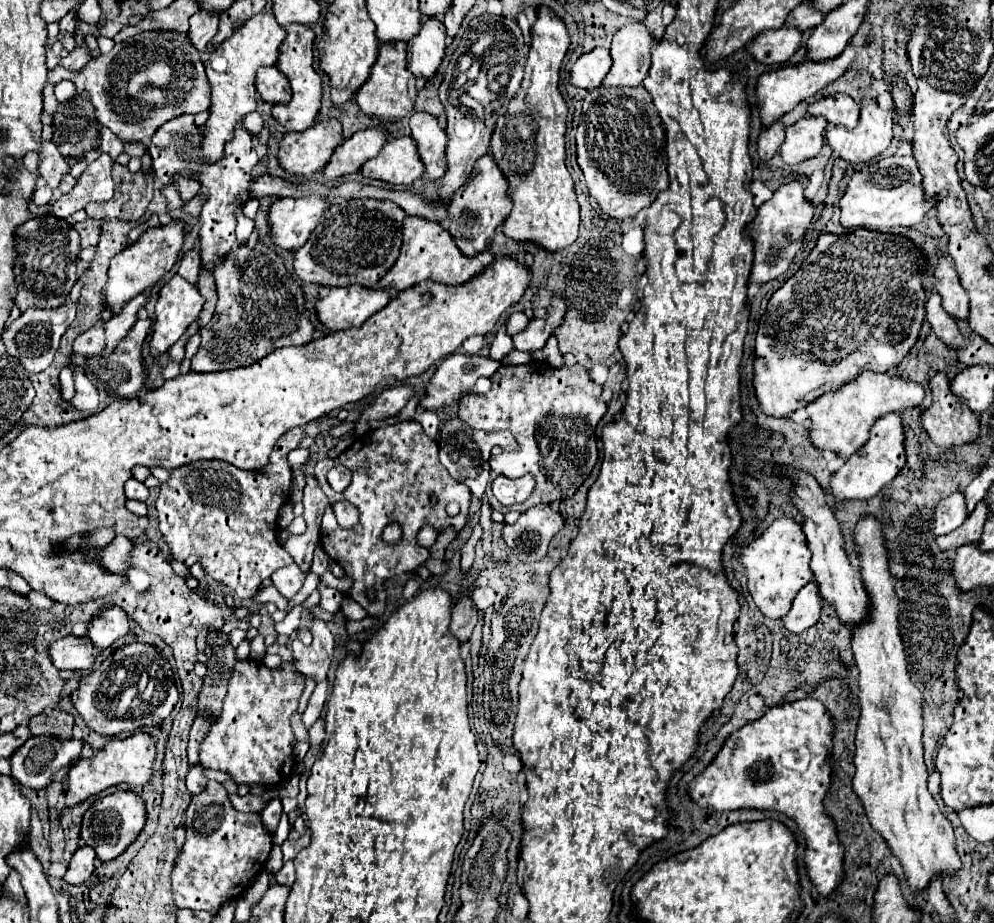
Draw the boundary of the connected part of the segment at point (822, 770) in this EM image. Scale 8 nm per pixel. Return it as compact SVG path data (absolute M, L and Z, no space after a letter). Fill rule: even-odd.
M812 697L770 707L760 719L736 729L718 755L688 785L692 801L704 809L770 809L792 817L806 839L806 875L822 897L830 895L842 881L842 855L834 821L824 813L823 800L830 785L828 753L832 749L834 723L824 705ZM796 747L810 749L810 765L804 773L788 771L780 763L780 753Z

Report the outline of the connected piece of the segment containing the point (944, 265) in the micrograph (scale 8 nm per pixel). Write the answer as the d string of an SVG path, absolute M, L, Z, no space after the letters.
M938 259L934 275L940 277L938 283L938 293L942 295L942 307L944 311L956 319L956 323L964 325L968 323L968 315L970 315L970 299L968 299L968 291L964 291L960 277L956 273L956 269L948 263L948 259Z

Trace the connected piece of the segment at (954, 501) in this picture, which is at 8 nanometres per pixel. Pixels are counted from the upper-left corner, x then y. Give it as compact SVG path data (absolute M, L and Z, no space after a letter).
M952 493L936 505L934 515L934 535L944 535L960 527L968 517L966 499L962 493Z

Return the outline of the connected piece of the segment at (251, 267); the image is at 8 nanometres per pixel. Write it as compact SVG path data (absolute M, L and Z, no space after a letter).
M258 241L256 247L238 245L234 247L222 263L214 267L216 277L216 291L218 291L218 303L216 313L210 319L206 327L200 329L200 349L192 357L192 371L226 371L226 369L240 369L246 365L252 365L272 353L276 347L288 347L288 345L304 345L314 339L314 325L306 313L306 295L302 287L294 281L294 277L286 271L282 257L268 247L266 243Z

